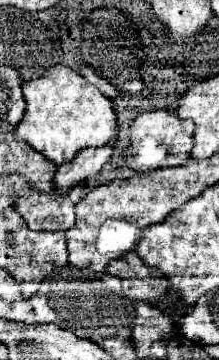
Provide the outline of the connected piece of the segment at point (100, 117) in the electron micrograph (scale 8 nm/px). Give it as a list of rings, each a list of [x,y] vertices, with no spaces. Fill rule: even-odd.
[[[56,64],[48,68],[40,78],[22,84],[26,112],[16,126],[16,134],[26,138],[34,150],[46,154],[56,166],[70,162],[74,154],[88,146],[104,146],[118,138],[118,120],[112,110],[110,98],[106,98],[94,84],[68,66]]]

